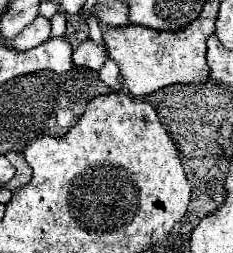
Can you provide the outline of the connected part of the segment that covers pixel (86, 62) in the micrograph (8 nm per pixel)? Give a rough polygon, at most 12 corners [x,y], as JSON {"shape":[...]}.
{"shape":[[92,40],[78,44],[72,64],[100,70],[106,50]]}

